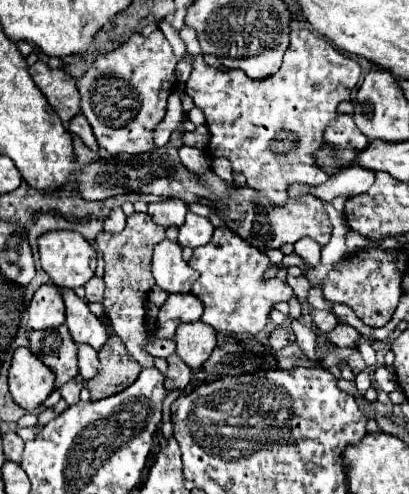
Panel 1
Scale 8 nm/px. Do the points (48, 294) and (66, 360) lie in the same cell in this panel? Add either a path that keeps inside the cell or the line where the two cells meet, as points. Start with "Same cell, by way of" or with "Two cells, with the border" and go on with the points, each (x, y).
Two cells, with the border (27, 333), (33, 331), (47, 330), (48, 328), (55, 328), (56, 326), (61, 326), (62, 324), (65, 324)

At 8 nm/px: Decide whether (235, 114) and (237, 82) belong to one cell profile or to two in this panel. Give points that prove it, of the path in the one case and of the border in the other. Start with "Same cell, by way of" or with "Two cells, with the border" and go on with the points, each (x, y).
Same cell, by way of (233, 111)

